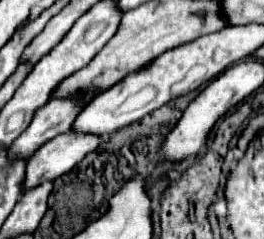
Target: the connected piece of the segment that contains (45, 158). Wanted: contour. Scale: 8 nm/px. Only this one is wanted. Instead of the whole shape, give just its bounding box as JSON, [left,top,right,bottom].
[24,133,102,191]

